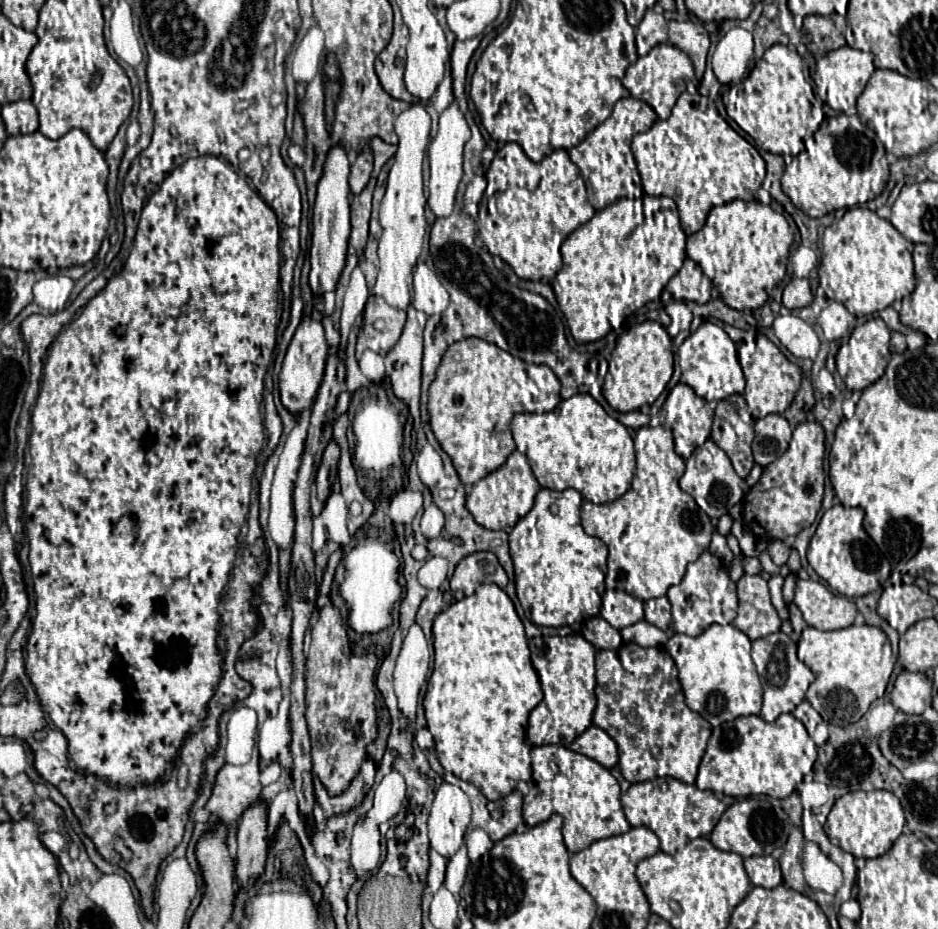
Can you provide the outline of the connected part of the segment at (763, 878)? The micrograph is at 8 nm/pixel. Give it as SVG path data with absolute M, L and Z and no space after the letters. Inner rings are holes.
M759 855L759 857L747 857L745 859L745 871L751 879L753 885L759 887L777 887L781 885L783 877L781 877L781 869L777 859L773 859L771 855Z

